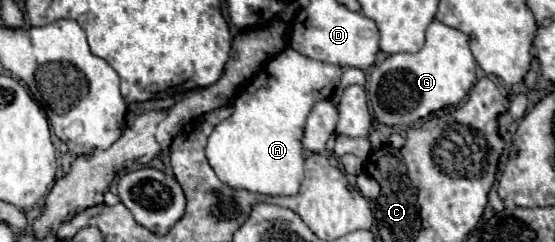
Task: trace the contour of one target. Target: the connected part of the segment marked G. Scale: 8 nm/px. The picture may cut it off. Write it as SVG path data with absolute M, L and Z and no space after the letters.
M434 20L426 30L424 48L416 54L392 54L374 64L368 80L368 100L380 124L414 124L432 112L460 104L476 82L476 60L468 48L468 38Z

